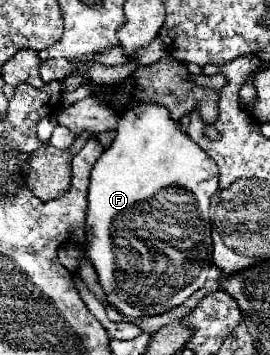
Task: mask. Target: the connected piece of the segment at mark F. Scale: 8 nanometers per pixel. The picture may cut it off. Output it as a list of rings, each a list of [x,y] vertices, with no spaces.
[[[137,102],[135,106],[131,106],[129,110],[125,110],[119,118],[119,126],[117,126],[117,136],[113,140],[113,144],[109,148],[105,148],[105,152],[99,156],[99,160],[95,162],[93,170],[91,170],[91,184],[89,184],[89,206],[87,206],[87,258],[91,260],[91,264],[95,266],[97,274],[99,274],[99,282],[107,294],[107,300],[123,314],[127,316],[151,316],[151,314],[161,314],[169,308],[175,308],[179,304],[183,304],[195,290],[199,290],[209,274],[209,268],[213,264],[213,244],[211,244],[211,220],[209,220],[209,204],[211,204],[211,196],[219,190],[219,172],[217,172],[217,164],[215,160],[211,160],[207,156],[207,152],[197,146],[189,134],[183,130],[179,120],[171,118],[171,112],[161,106],[161,104],[145,104],[145,102]]]

